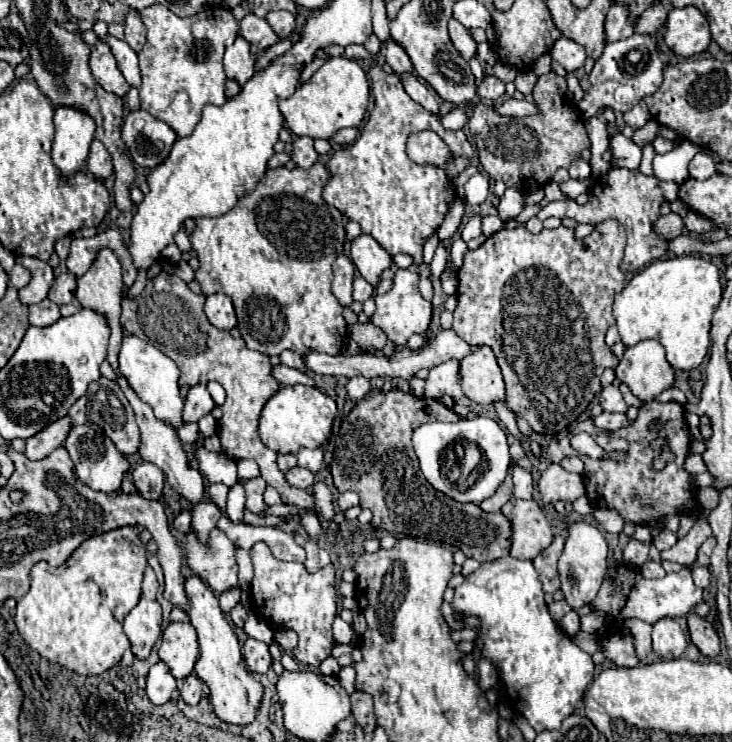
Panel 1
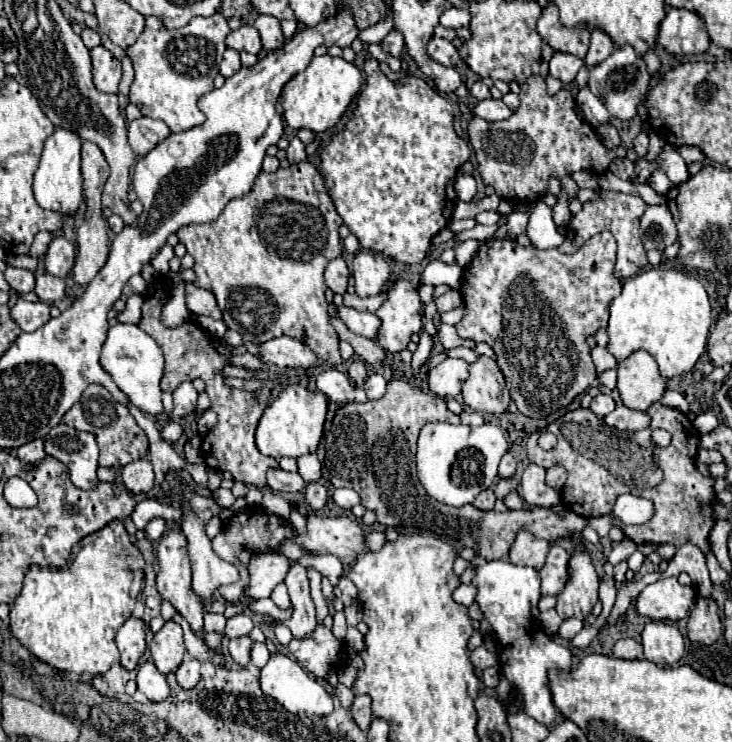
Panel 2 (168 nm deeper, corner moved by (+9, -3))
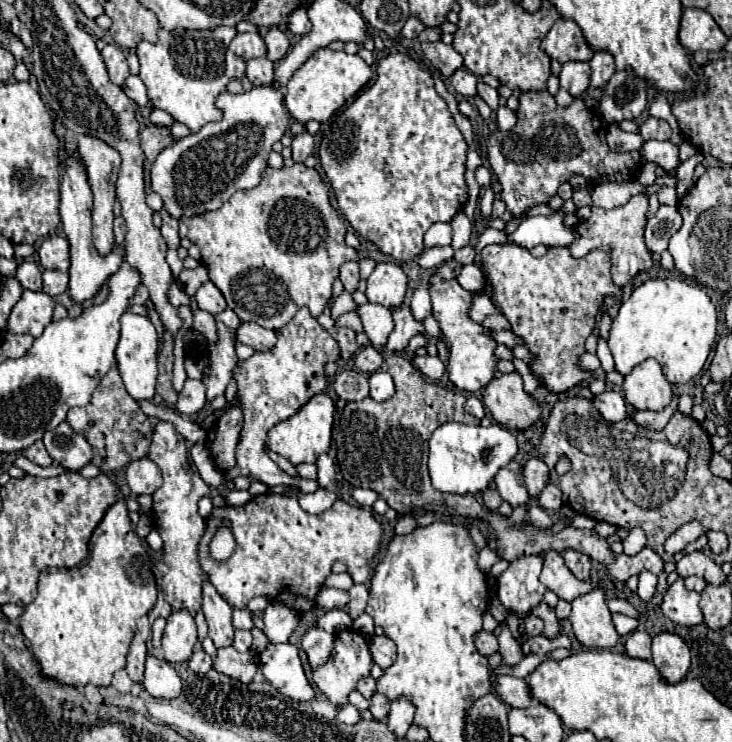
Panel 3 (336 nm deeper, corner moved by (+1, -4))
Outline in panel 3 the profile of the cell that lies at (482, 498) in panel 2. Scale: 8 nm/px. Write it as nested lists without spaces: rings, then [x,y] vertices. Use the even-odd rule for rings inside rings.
[[[491,487],[491,489],[485,489],[481,497],[483,497],[483,503],[485,503],[485,507],[487,507],[489,511],[497,511],[499,505],[501,505],[501,501],[503,501],[501,495],[499,495],[499,491],[493,489],[493,487]]]

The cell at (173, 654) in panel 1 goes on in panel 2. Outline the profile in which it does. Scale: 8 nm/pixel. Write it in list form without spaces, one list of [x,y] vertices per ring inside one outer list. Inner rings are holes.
[[[173,620],[165,622],[165,626],[155,634],[149,650],[157,670],[161,670],[163,674],[175,672],[177,666],[183,662],[183,654],[185,654],[181,626]]]

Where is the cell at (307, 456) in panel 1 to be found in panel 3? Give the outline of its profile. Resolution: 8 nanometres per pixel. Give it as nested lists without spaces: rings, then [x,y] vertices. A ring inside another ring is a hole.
[[[321,455],[321,459],[317,459],[317,481],[319,487],[329,487],[335,481],[335,467],[329,455]]]

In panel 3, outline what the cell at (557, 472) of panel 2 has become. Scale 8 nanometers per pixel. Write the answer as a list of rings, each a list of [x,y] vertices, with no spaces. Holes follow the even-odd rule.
[[[549,483],[549,485],[543,489],[541,497],[539,497],[539,505],[541,505],[543,509],[547,509],[547,511],[557,511],[557,509],[561,509],[561,507],[563,507],[561,489],[559,489],[557,485]]]

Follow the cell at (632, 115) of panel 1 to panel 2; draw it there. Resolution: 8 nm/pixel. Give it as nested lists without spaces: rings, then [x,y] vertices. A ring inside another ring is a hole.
[[[655,170],[649,180],[651,180],[651,188],[653,188],[657,194],[667,194],[669,188],[671,188],[671,182],[665,178],[665,174],[661,174],[661,170]]]

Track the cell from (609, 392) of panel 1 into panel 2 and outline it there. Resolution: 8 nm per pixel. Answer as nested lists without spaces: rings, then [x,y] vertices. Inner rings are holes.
[[[597,394],[591,402],[591,410],[597,414],[597,418],[605,418],[609,412],[615,410],[615,400],[609,394]]]

